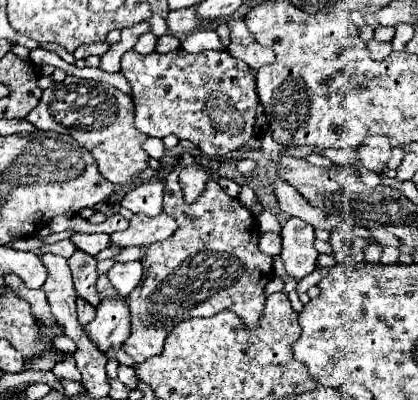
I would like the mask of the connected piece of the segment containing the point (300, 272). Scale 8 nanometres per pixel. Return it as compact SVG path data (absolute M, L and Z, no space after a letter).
M289 218L287 224L283 226L281 238L283 238L281 258L285 262L287 274L293 278L305 278L309 272L313 272L319 256L319 252L313 246L315 228L311 228L311 224L299 218Z

